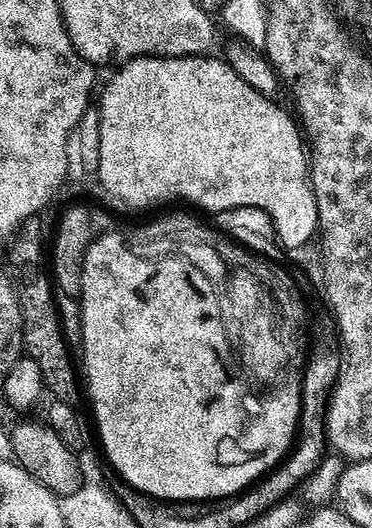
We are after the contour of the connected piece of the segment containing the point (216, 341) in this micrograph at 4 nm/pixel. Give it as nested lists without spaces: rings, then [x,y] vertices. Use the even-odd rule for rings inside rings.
[[[105,235],[105,240],[99,246],[92,242],[83,256],[81,293],[79,295],[79,301],[81,301],[81,362],[79,358],[79,370],[83,375],[83,386],[87,391],[87,402],[89,398],[90,404],[93,405],[93,418],[97,421],[97,434],[101,437],[101,446],[105,449],[110,464],[113,465],[112,469],[120,474],[122,479],[128,482],[130,486],[141,491],[141,493],[150,494],[152,498],[160,498],[167,502],[203,502],[210,499],[228,499],[230,496],[239,495],[246,488],[254,485],[262,476],[268,474],[289,453],[289,448],[293,445],[303,405],[303,392],[297,388],[297,378],[293,378],[293,374],[281,374],[281,378],[289,378],[289,394],[281,394],[281,398],[277,398],[277,394],[257,394],[257,398],[241,398],[241,394],[245,394],[245,382],[241,382],[241,378],[237,378],[237,382],[229,382],[229,374],[225,374],[225,366],[229,366],[229,362],[225,362],[225,338],[221,338],[221,322],[217,322],[217,302],[213,302],[213,294],[209,290],[205,278],[201,278],[201,274],[197,274],[197,267],[185,266],[185,262],[173,261],[175,268],[171,270],[171,262],[157,262],[157,274],[123,274],[123,264],[127,264],[127,262],[137,262],[137,259],[132,258],[130,254],[125,254],[125,250],[121,250],[121,242],[118,241],[118,238]],[[105,252],[115,252],[115,254],[119,252],[117,260],[123,260],[123,262],[117,262],[119,266],[103,262],[103,258],[109,258],[109,256],[105,256]]]

